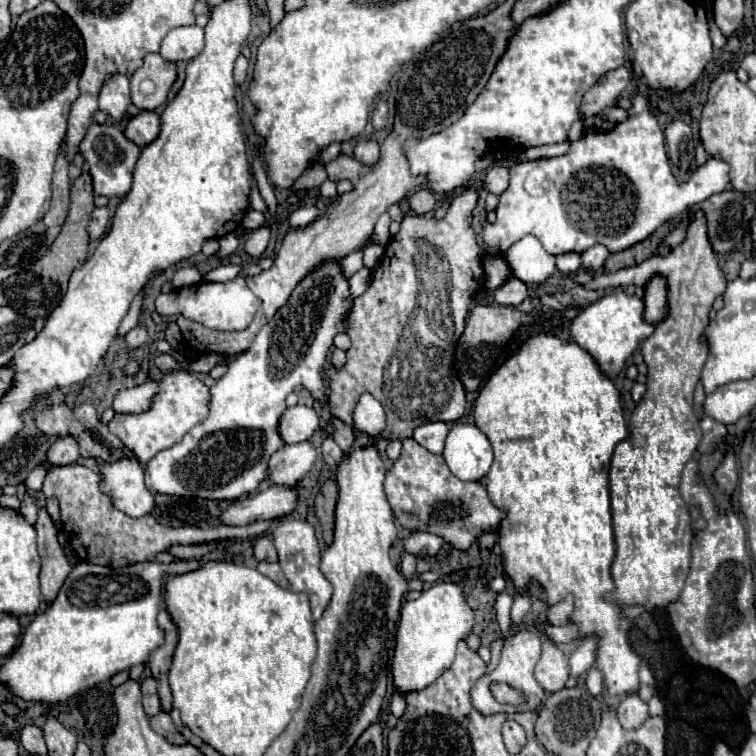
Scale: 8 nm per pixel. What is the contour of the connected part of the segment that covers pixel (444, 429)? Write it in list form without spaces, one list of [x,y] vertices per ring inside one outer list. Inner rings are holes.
[[[428,422],[414,430],[414,440],[432,454],[442,454],[446,436],[448,436],[448,426],[444,422]]]

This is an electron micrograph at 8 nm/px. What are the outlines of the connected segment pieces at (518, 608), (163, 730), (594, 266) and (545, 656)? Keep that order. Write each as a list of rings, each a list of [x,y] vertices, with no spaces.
[[[517,594],[510,610],[510,619],[516,627],[522,622],[523,614],[526,614],[533,604],[533,598],[529,594]]]
[[[160,712],[160,714],[152,716],[150,718],[150,726],[152,726],[154,732],[162,734],[172,744],[186,744],[184,736],[176,730],[176,726],[174,726],[174,722],[172,722],[172,718],[170,718],[168,712]]]
[[[596,244],[596,246],[592,246],[592,248],[588,248],[586,252],[580,254],[582,268],[588,270],[588,272],[600,272],[604,268],[604,262],[606,262],[608,256],[610,256],[608,248],[602,246],[602,244]]]
[[[552,640],[542,642],[542,658],[536,664],[534,678],[548,694],[562,690],[568,680],[568,656]]]

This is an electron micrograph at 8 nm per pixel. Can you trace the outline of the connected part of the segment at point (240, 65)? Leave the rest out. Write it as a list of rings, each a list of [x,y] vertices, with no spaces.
[[[240,56],[236,60],[236,68],[234,68],[234,80],[238,86],[242,86],[246,82],[246,76],[248,76],[248,60],[244,56]]]

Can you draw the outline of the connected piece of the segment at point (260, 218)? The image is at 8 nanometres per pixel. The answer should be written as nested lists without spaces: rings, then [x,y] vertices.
[[[248,210],[248,214],[244,216],[244,228],[246,230],[256,230],[256,228],[260,228],[260,226],[264,226],[266,224],[266,216],[262,214],[262,212],[256,212],[256,210]]]

